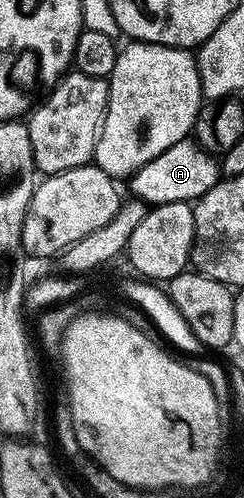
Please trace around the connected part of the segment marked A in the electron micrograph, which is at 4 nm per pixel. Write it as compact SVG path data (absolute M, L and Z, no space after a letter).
M186 138L165 149L161 157L153 157L153 161L141 165L141 169L137 169L134 175L130 176L130 194L143 203L157 207L166 203L191 203L209 193L209 189L213 189L213 185L217 185L220 178L220 160L195 141Z

